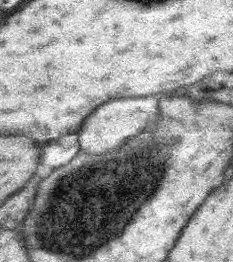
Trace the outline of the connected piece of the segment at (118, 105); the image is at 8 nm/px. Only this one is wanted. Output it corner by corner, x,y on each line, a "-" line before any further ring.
145,96
142,98
121,98
102,104
86,120
85,126
79,132
82,148
93,155
106,154
106,152
119,147
120,144
124,144
128,138
134,138
137,134
144,132
144,129
159,113
158,101
158,96

